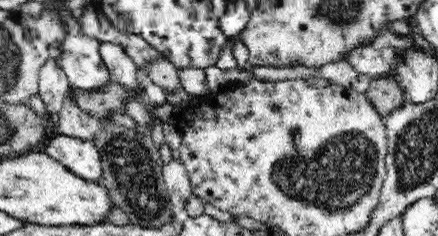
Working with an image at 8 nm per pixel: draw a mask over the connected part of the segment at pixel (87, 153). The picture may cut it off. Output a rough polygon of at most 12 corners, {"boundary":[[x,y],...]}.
{"boundary":[[56,136],[45,152],[86,185],[103,186],[93,143]]}

